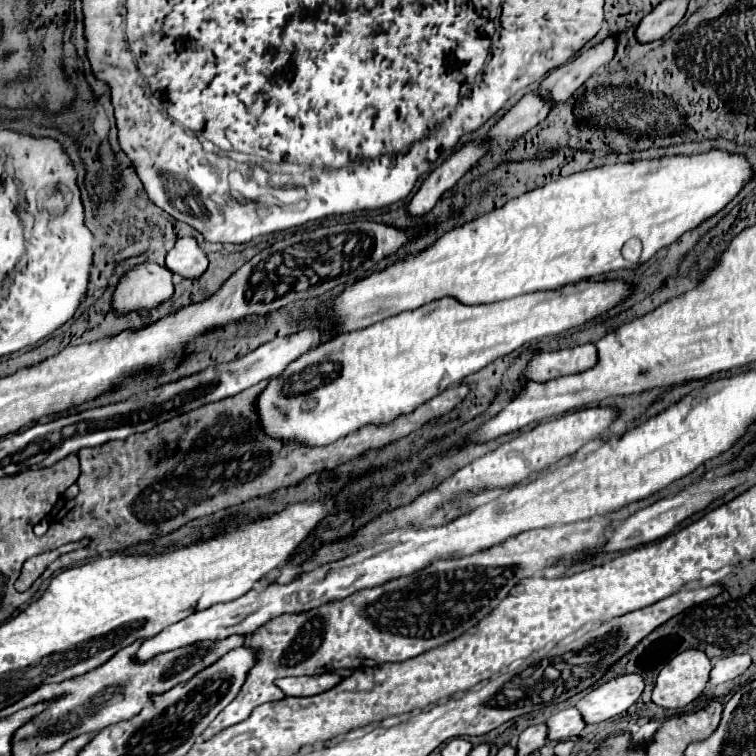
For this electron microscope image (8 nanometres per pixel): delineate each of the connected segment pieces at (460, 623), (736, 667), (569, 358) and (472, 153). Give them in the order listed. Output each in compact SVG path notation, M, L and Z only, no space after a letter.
M591 518L567 526L553 526L549 530L529 530L529 534L509 538L509 542L503 542L485 554L433 562L433 566L421 570L421 574L409 574L385 582L385 586L359 590L349 598L325 602L325 606L317 606L317 610L307 610L305 614L283 614L273 618L273 622L267 622L251 636L249 644L253 646L249 648L257 652L255 666L249 670L237 698L201 734L203 740L247 720L253 708L281 700L285 694L275 686L277 678L401 662L451 642L469 630L469 622L473 628L497 608L521 578L541 576L555 560L581 558L583 550L601 546L605 542L607 526L607 520Z
M733 654L727 658L719 658L717 664L711 670L711 684L723 684L729 680L739 678L741 674L745 674L745 670L751 664L751 656L749 654Z
M583 344L565 350L553 352L539 352L535 354L529 364L523 368L523 376L527 380L553 380L565 374L577 374L589 370L597 364L597 350L593 344Z
M479 140L475 144L465 144L459 152L455 152L451 158L447 158L439 168L435 168L425 178L425 182L421 184L421 188L417 190L417 194L407 204L407 212L411 216L425 216L435 206L435 202L443 196L443 192L447 192L449 188L453 188L457 184L457 180L485 152L487 152L487 144L483 140Z

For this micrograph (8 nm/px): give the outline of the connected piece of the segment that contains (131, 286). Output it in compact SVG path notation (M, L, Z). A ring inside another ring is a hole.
M139 264L127 270L111 294L111 310L115 316L127 312L153 310L173 294L173 272L159 264Z

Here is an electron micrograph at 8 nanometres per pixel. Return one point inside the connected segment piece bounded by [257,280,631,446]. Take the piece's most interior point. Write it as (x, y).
(374, 374)

